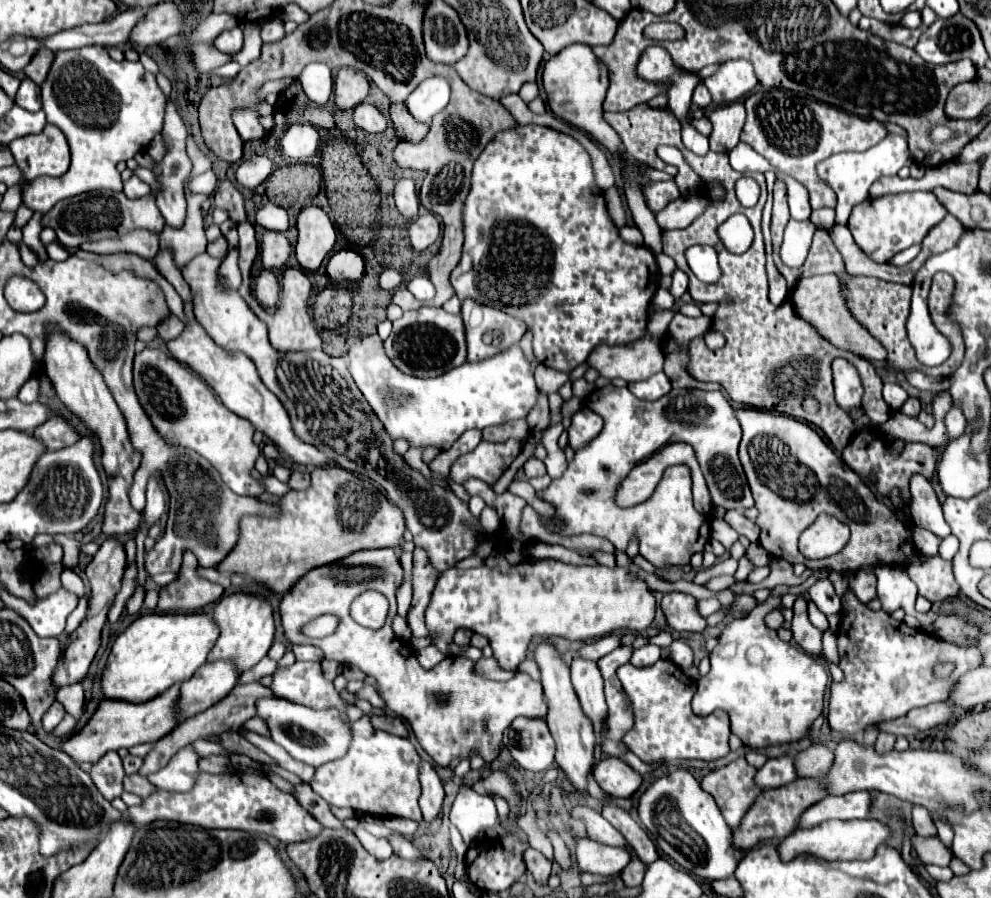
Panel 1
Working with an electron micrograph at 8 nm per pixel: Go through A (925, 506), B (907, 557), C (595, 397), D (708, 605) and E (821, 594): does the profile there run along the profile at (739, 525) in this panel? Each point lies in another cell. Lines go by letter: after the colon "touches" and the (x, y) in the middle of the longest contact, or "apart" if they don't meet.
A: apart
B: touches (759, 530)
C: touches (736, 510)
D: apart
E: apart

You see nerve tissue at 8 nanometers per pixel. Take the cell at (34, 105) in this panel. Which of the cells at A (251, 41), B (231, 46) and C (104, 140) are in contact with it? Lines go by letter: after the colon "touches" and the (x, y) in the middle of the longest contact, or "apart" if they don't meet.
A: apart
B: apart
C: touches (40, 97)

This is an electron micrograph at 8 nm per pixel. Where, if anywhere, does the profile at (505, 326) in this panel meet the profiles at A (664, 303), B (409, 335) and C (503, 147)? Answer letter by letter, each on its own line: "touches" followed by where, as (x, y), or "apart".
A: apart
B: touches (465, 335)
C: touches (498, 309)

